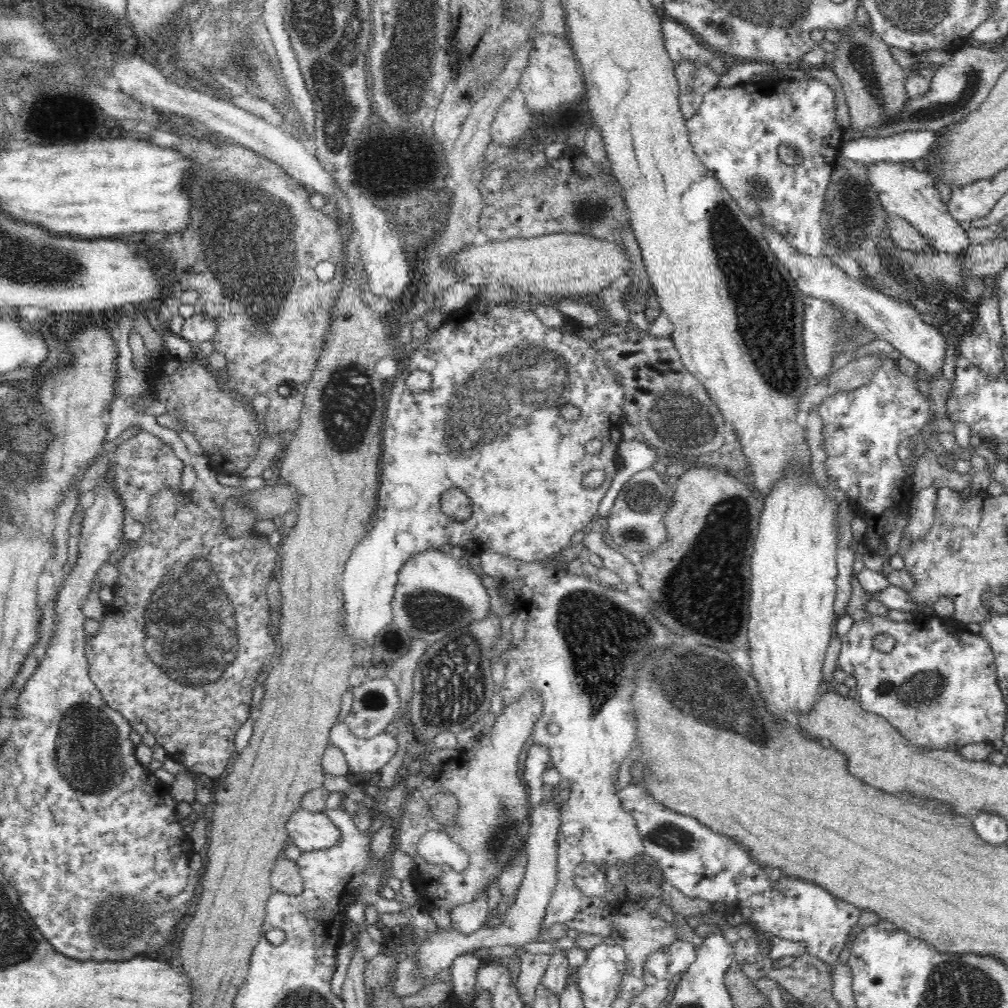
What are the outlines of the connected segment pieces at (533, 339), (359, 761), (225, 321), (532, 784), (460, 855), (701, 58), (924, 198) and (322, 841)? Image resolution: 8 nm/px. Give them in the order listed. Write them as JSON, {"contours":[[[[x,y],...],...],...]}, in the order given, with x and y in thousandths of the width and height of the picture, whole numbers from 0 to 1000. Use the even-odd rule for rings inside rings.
{"contours":[[[[479,293],[468,296],[467,300],[454,308],[443,311],[437,325],[433,326],[428,335],[413,347],[406,347],[400,351],[400,361],[397,370],[385,381],[387,391],[383,393],[382,419],[379,423],[380,440],[377,457],[377,480],[374,488],[374,505],[371,509],[369,521],[363,532],[355,538],[351,548],[347,550],[340,570],[338,571],[338,587],[341,592],[341,626],[348,633],[350,641],[355,644],[359,639],[370,641],[373,630],[385,619],[390,617],[389,596],[392,581],[395,575],[394,569],[409,551],[430,546],[444,545],[455,542],[470,551],[494,550],[507,552],[518,558],[530,558],[545,556],[553,552],[557,547],[566,542],[566,534],[577,526],[589,511],[594,508],[594,501],[599,492],[604,488],[607,476],[611,472],[613,464],[613,448],[616,433],[617,410],[619,390],[614,380],[613,371],[605,365],[601,358],[590,350],[588,343],[590,338],[579,337],[572,330],[579,324],[575,319],[561,313],[561,329],[556,326],[542,324],[528,309],[517,306],[502,305],[502,302],[485,304]],[[411,367],[423,367],[429,373],[428,382],[424,388],[411,390],[405,386],[401,378]],[[565,400],[576,407],[576,414],[572,418],[562,418],[554,410],[556,403]],[[585,437],[596,437],[597,446],[593,450],[583,450],[579,442]],[[587,466],[597,466],[601,469],[601,476],[595,484],[580,484],[578,475]],[[455,484],[468,497],[468,510],[462,517],[448,517],[438,509],[437,494],[442,486]]],[[[339,716],[331,719],[326,728],[326,738],[334,740],[342,748],[347,767],[377,766],[387,756],[393,744],[393,731],[380,725],[368,733],[351,730]]],[[[190,134],[178,135],[182,139],[182,143],[175,145],[173,150],[177,150],[179,154],[192,159],[195,159],[195,167],[192,167],[189,172],[189,178],[187,188],[187,194],[189,198],[188,220],[187,226],[182,229],[172,231],[160,231],[154,234],[150,232],[150,236],[157,236],[153,242],[157,242],[157,248],[161,251],[163,259],[170,261],[171,270],[175,275],[176,289],[194,288],[197,292],[194,302],[192,302],[193,310],[201,311],[205,315],[211,315],[215,321],[214,331],[209,335],[209,339],[214,349],[222,351],[225,357],[224,371],[228,377],[226,386],[231,390],[248,398],[250,393],[254,391],[262,391],[268,396],[268,401],[265,407],[259,412],[263,433],[272,433],[272,431],[285,431],[288,435],[297,424],[298,410],[301,404],[301,395],[304,383],[309,376],[311,367],[313,366],[316,349],[322,340],[323,326],[327,325],[328,312],[330,305],[333,304],[334,292],[337,290],[340,281],[340,270],[343,262],[343,249],[339,242],[338,232],[335,230],[335,224],[331,222],[331,217],[319,212],[319,209],[309,205],[307,196],[309,190],[291,179],[291,177],[277,164],[270,161],[268,158],[251,151],[250,149],[241,147],[239,144],[231,142],[230,139],[224,137],[224,141],[216,141],[211,143],[208,138],[196,138]],[[325,258],[332,264],[332,274],[329,278],[319,280],[313,273],[313,262]],[[294,379],[294,387],[288,394],[280,394],[276,391],[276,384],[279,381],[288,381]]],[[[529,738],[524,746],[521,755],[520,776],[522,776],[523,789],[527,807],[538,794],[540,794],[540,776],[538,766],[546,761],[546,747],[543,742],[536,738]]],[[[427,823],[417,831],[414,847],[430,862],[438,858],[446,858],[450,863],[460,863],[465,849],[452,837],[441,824]]],[[[661,20],[658,22],[656,31],[661,51],[669,63],[681,62],[681,60],[702,63],[712,74],[716,75],[720,69],[717,58],[698,43],[692,43],[690,36],[675,23]]],[[[873,160],[859,165],[864,186],[870,190],[873,202],[884,214],[899,217],[916,232],[927,250],[953,253],[964,243],[958,229],[942,212],[940,204],[935,200],[931,188],[927,186],[926,174],[908,163]]],[[[300,802],[288,809],[283,819],[287,827],[287,836],[292,836],[300,844],[314,844],[330,840],[338,832],[338,823],[326,813],[323,807],[308,806]]]]}

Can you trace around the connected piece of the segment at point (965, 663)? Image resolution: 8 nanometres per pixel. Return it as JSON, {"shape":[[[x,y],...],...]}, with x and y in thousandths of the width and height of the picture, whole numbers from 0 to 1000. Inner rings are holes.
{"shape":[[[853,538],[852,548],[848,551],[848,559],[846,560],[846,566],[844,569],[844,594],[842,595],[840,609],[843,609],[847,614],[846,622],[834,632],[834,648],[830,655],[830,661],[834,663],[840,671],[845,670],[850,675],[849,689],[852,690],[852,698],[859,706],[873,709],[879,713],[887,722],[890,722],[895,730],[898,730],[904,738],[911,739],[919,743],[935,742],[937,744],[950,745],[958,738],[972,738],[972,736],[985,737],[986,734],[995,734],[996,722],[998,720],[998,695],[994,684],[990,681],[988,658],[986,655],[986,648],[982,643],[982,638],[974,633],[974,630],[968,626],[966,622],[962,622],[957,618],[952,618],[940,612],[933,613],[930,609],[909,609],[904,617],[886,617],[878,612],[871,610],[865,611],[859,608],[858,599],[862,596],[861,588],[857,588],[858,583],[852,580],[850,569],[858,563],[855,557],[856,547],[859,543]],[[871,627],[883,629],[887,632],[889,638],[883,647],[874,647],[865,642],[865,635]]]}

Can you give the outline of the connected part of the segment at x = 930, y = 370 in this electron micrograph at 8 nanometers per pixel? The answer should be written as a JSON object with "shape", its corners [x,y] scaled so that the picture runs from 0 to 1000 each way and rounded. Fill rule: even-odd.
{"shape":[[[754,221],[756,223],[755,231],[765,244],[771,258],[781,264],[795,290],[822,299],[824,302],[829,302],[849,312],[857,324],[883,339],[896,353],[915,364],[922,373],[927,373],[929,369],[935,368],[937,353],[938,353],[938,338],[935,330],[931,328],[931,324],[917,319],[911,309],[900,303],[899,300],[889,299],[850,277],[842,276],[827,261],[827,256],[821,255],[821,251],[815,254],[797,253],[791,246],[785,245],[780,237],[772,232],[772,229],[768,229],[768,225],[764,225],[762,221]]]}

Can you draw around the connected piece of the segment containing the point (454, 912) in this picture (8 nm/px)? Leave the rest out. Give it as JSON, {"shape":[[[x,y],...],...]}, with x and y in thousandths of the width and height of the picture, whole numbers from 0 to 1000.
{"shape":[[[478,884],[468,895],[460,896],[445,903],[447,918],[450,923],[465,928],[481,917],[485,911],[484,888]]]}

